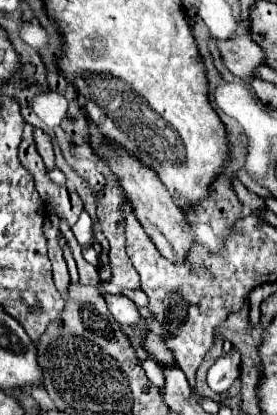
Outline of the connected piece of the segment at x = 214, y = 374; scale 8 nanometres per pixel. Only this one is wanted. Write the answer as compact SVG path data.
M239 351L231 355L223 355L207 373L207 383L212 391L223 393L227 391L233 381L239 377Z

